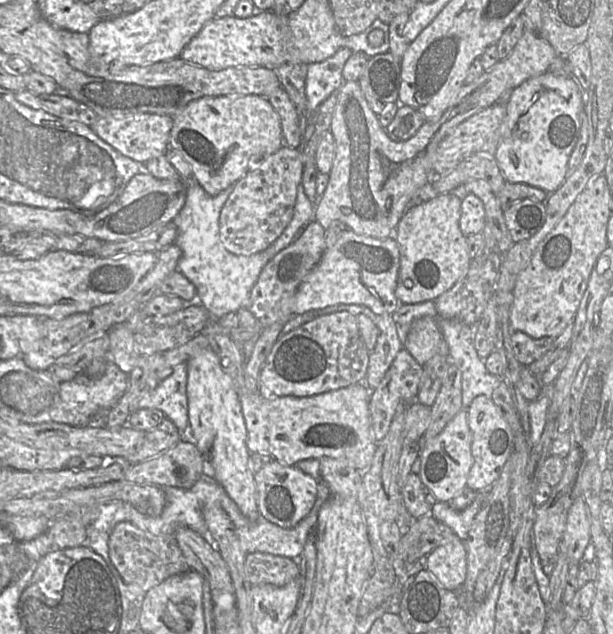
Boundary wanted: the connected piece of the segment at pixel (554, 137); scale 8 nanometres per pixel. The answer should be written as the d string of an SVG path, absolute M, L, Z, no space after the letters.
M551 73L530 78L511 90L494 159L508 182L525 183L548 194L568 175L568 160L580 133L580 93L570 76Z

